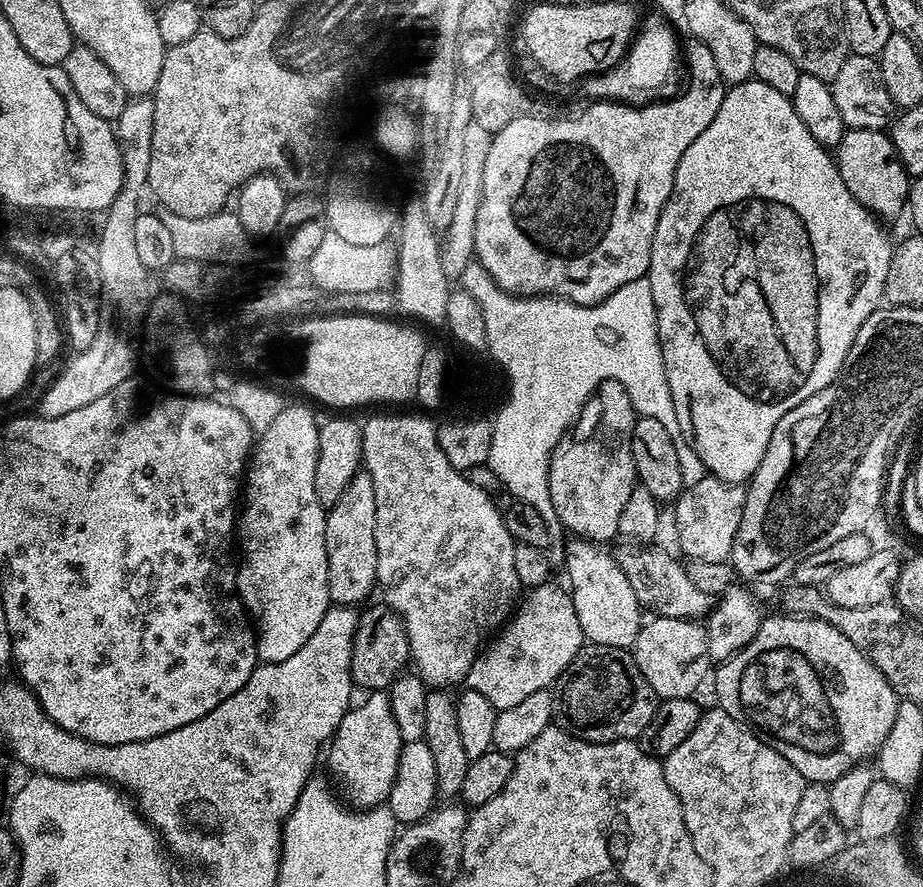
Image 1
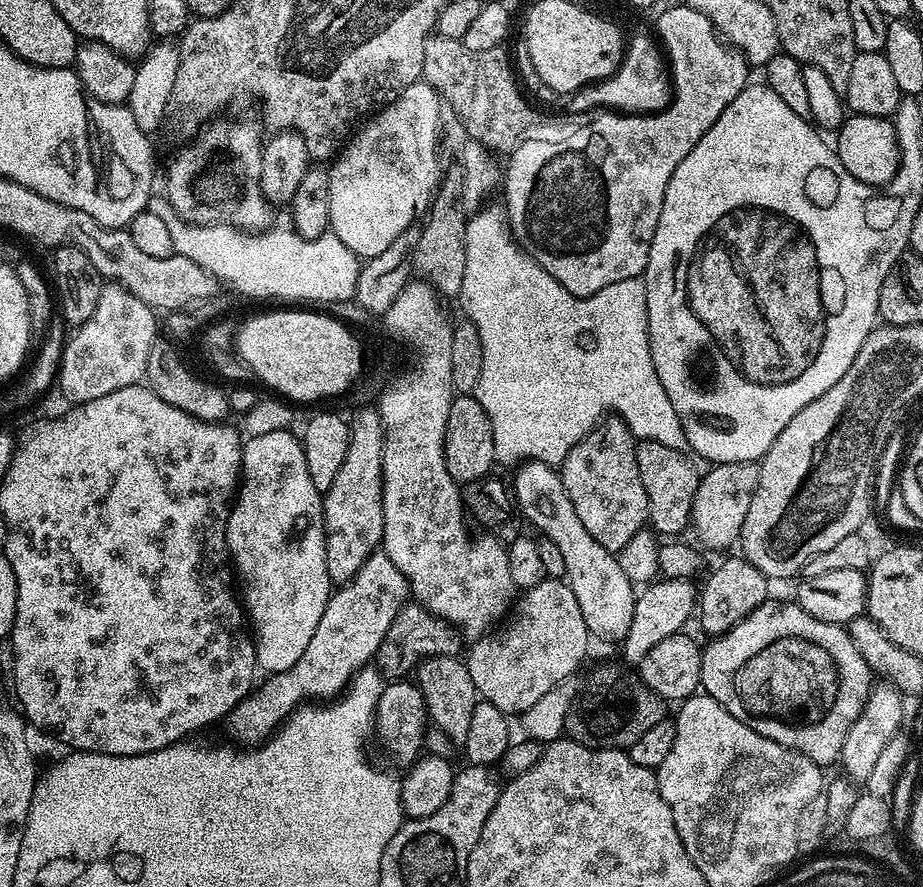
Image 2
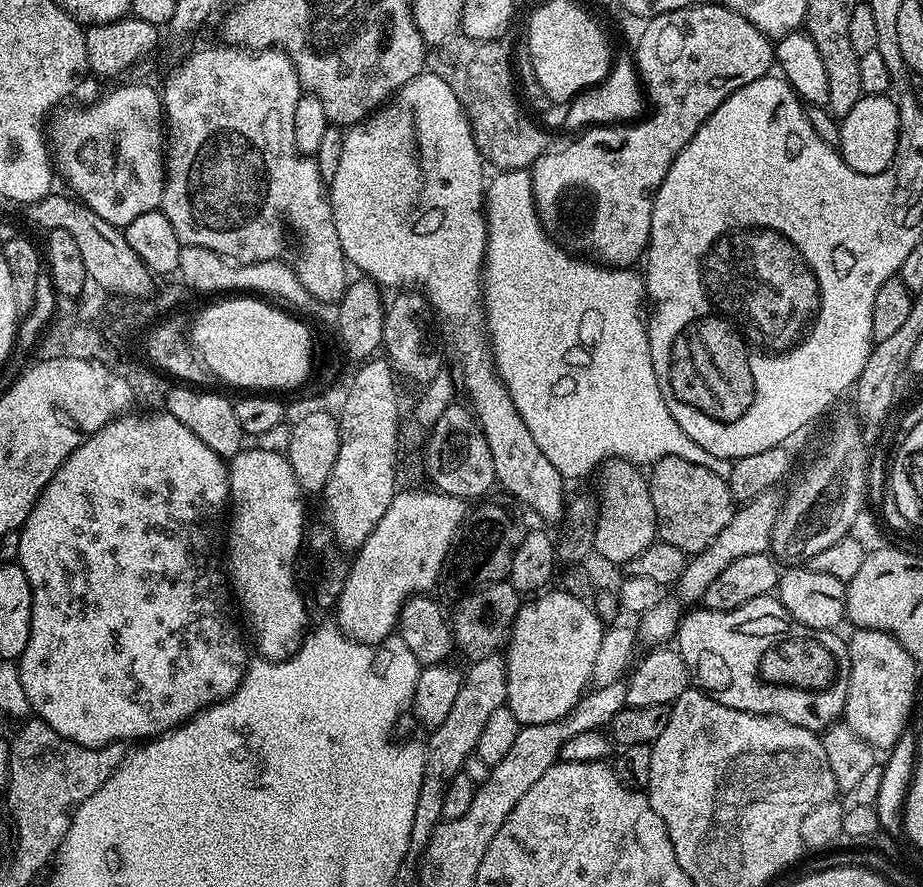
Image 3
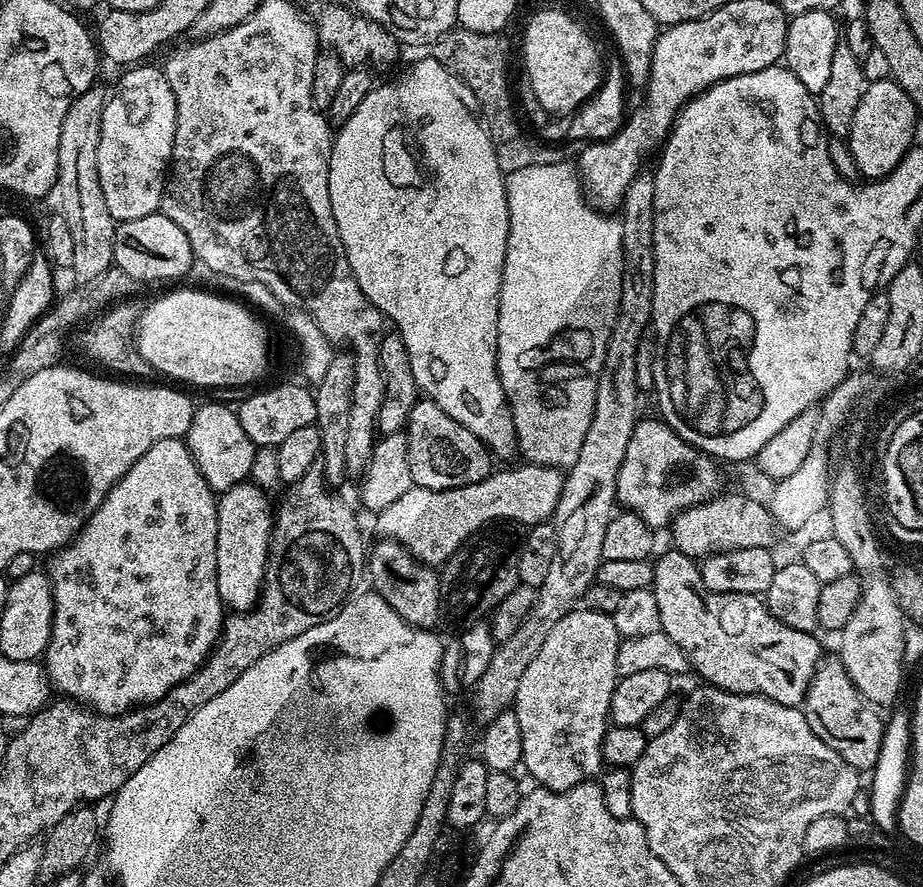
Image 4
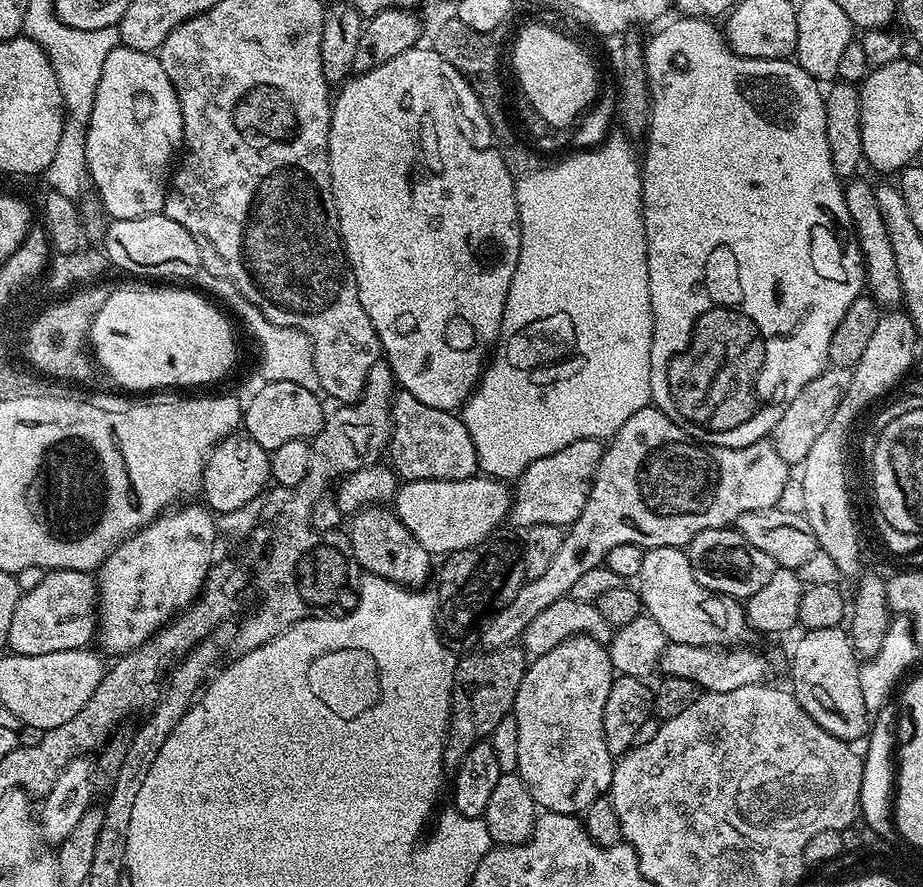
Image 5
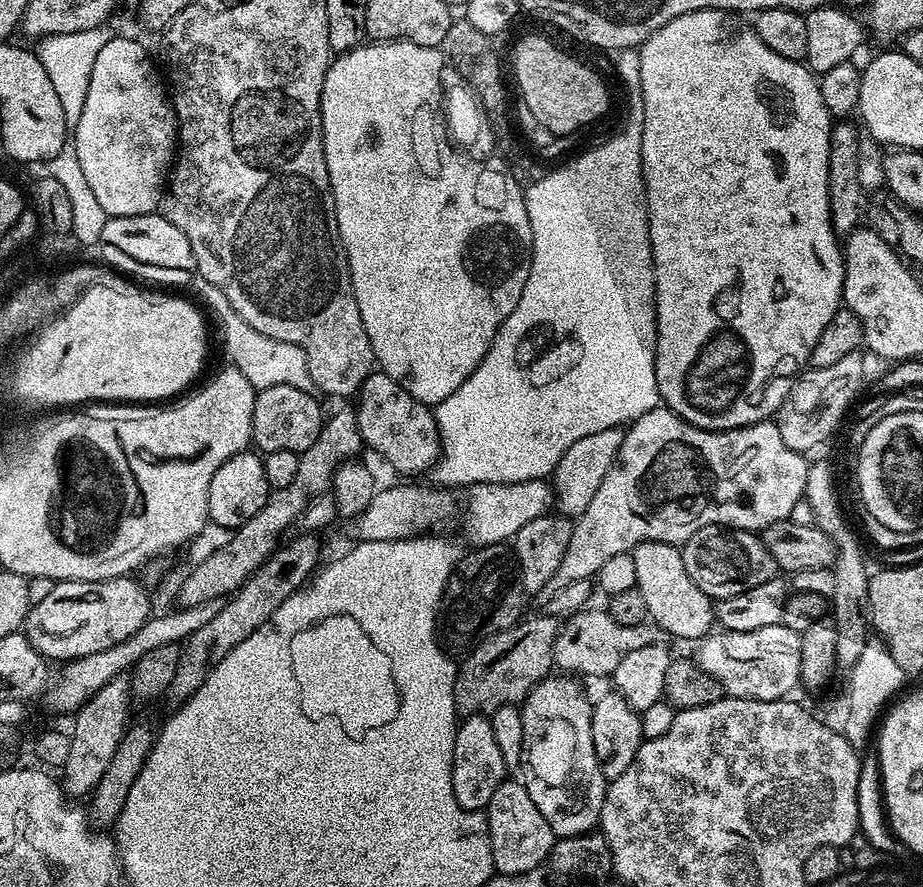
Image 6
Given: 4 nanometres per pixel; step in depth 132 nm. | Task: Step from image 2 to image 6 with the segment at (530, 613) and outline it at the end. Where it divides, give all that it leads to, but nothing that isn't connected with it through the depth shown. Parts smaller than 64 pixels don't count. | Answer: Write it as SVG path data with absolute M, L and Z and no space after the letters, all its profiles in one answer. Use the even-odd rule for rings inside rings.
M549 674L539 684L534 685L532 691L524 697L520 708L524 735L522 781L526 790L529 791L531 801L534 802L543 818L546 818L556 838L579 836L582 832L593 831L599 825L602 802L608 792L609 781L604 779L604 771L600 769L600 760L594 754L593 701L590 696L588 700L579 682L581 683L572 674Z

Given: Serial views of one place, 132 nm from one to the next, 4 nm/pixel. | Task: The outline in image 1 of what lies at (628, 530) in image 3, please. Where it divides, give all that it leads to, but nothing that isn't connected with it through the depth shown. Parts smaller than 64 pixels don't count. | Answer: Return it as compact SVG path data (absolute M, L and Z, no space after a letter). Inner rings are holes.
M604 380L584 403L580 418L561 438L548 459L548 496L556 511L556 520L564 523L577 537L588 542L612 540L622 528L622 512L630 494L637 487L636 463L632 453L632 435L638 419L636 407L630 402L628 387L618 380Z

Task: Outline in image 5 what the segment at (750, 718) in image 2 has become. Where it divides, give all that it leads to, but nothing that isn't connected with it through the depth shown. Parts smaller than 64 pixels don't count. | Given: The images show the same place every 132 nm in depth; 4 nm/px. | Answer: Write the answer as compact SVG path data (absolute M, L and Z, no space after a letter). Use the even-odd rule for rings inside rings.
M650 548L645 551L638 577L638 591L644 612L662 626L669 641L690 646L736 646L750 632L744 604L737 597L711 592L694 578L690 558L684 548ZM640 583L640 584L639 584Z

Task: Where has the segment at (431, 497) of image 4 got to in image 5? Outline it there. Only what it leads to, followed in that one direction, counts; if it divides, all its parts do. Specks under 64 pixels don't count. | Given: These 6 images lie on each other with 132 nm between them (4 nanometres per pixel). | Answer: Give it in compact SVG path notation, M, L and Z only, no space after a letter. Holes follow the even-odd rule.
M579 440L566 446L566 450L538 458L538 462L531 464L515 481L511 523L516 523L520 530L539 524L571 526L586 506L604 449L605 445L599 440Z

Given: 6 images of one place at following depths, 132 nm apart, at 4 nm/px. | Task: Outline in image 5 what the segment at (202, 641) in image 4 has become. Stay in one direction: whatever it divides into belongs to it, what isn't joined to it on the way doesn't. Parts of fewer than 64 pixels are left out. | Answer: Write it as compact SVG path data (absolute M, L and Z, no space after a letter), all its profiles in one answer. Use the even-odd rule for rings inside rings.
M188 502L157 516L145 528L122 541L115 552L100 563L94 576L98 585L98 644L100 640L105 649L100 648L108 656L110 654L112 658L119 658L142 647L163 624L199 596L204 579L208 577L214 563L212 551L216 548L218 533L213 513L207 507L197 504Z

